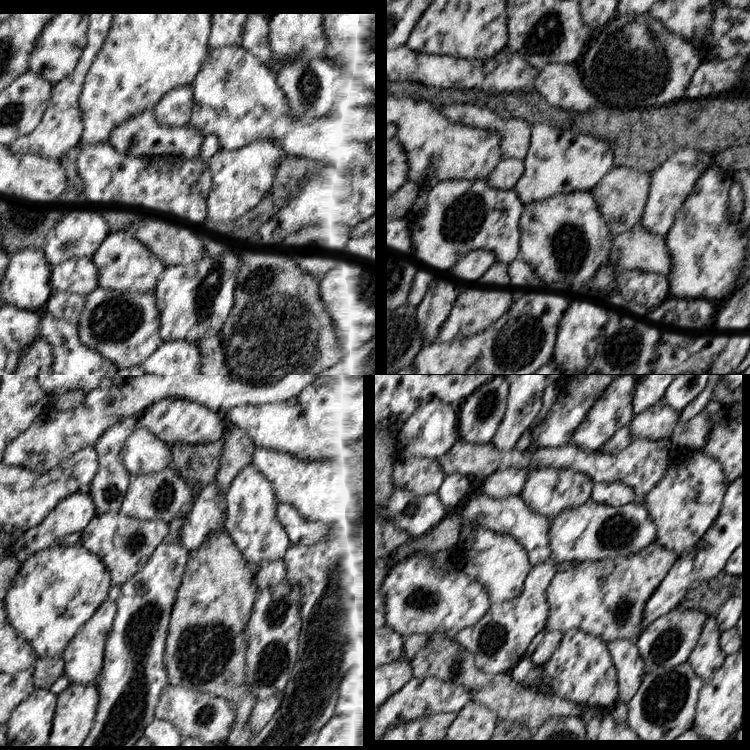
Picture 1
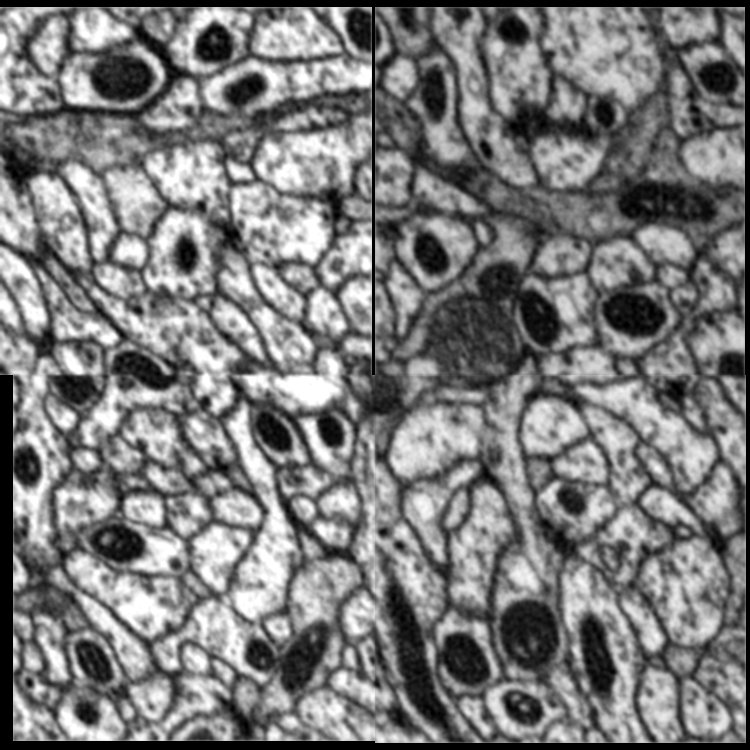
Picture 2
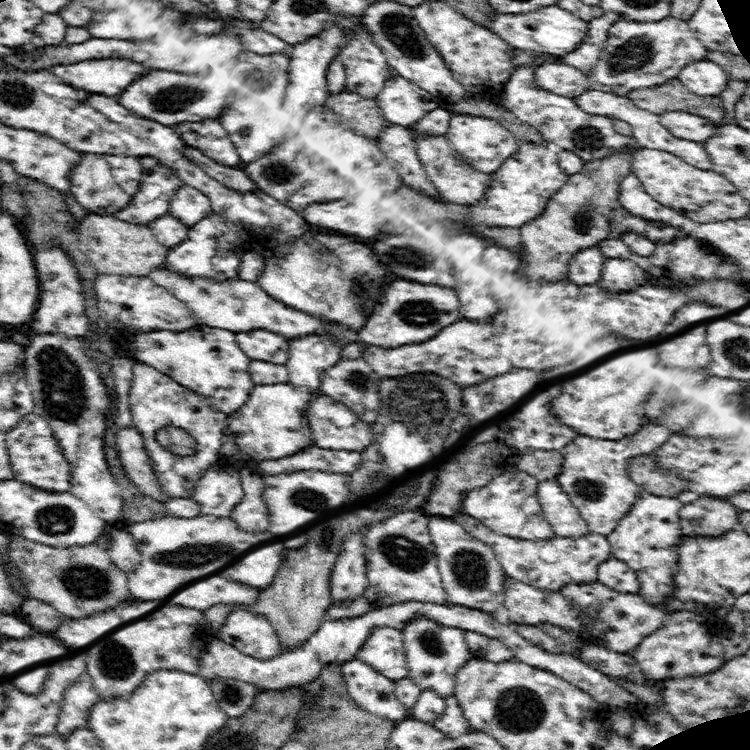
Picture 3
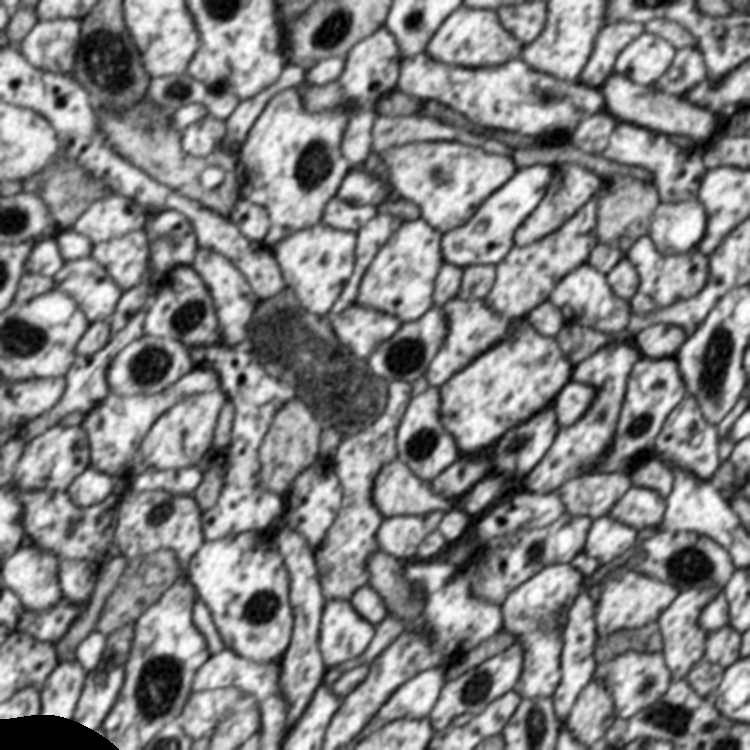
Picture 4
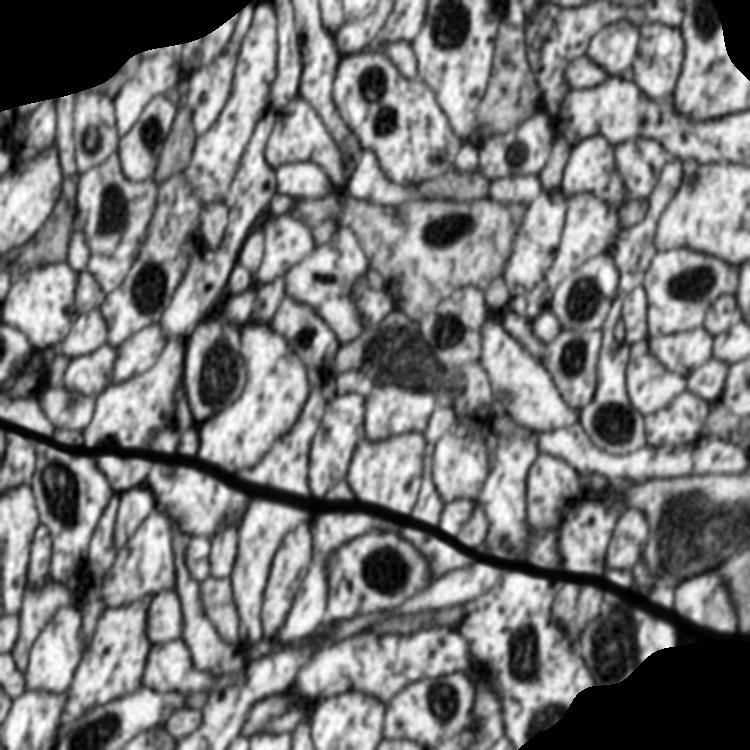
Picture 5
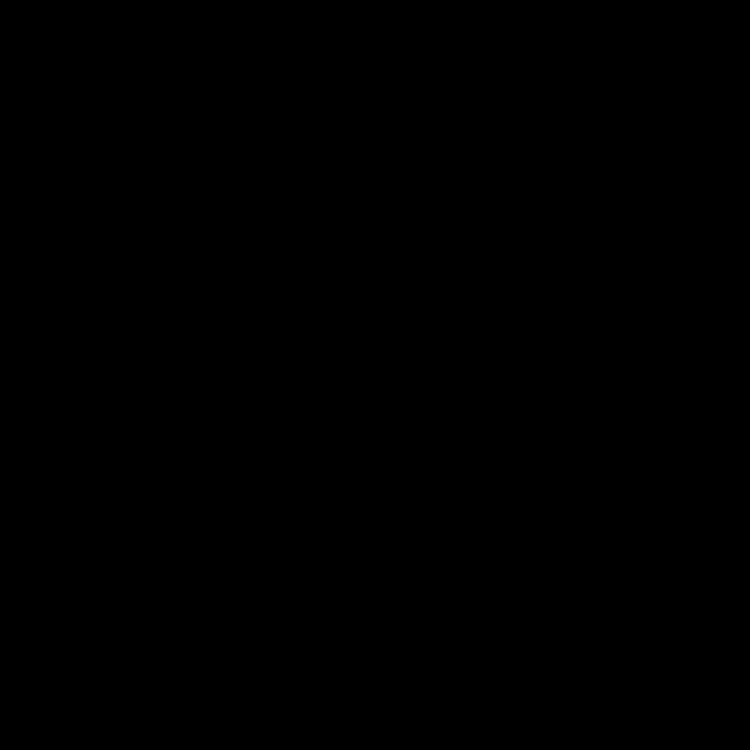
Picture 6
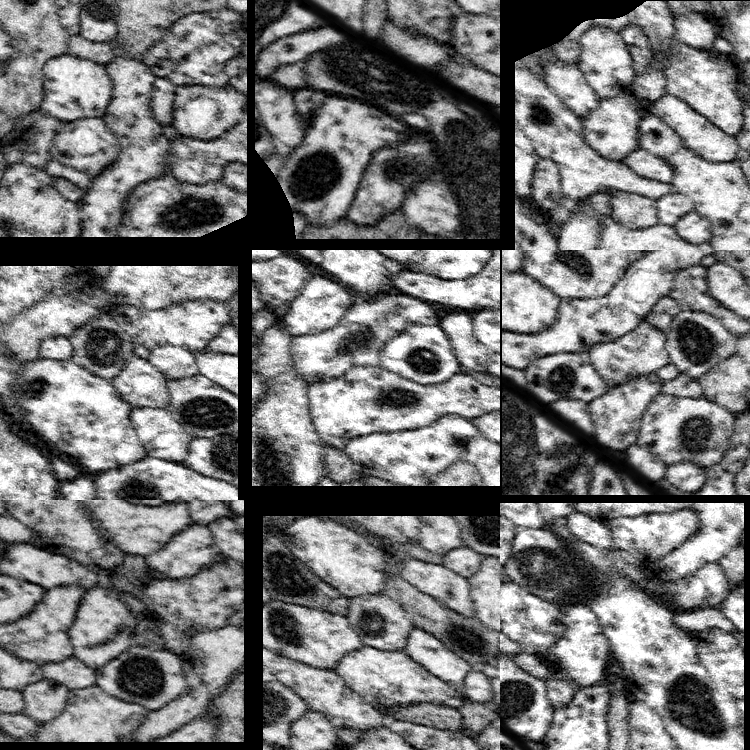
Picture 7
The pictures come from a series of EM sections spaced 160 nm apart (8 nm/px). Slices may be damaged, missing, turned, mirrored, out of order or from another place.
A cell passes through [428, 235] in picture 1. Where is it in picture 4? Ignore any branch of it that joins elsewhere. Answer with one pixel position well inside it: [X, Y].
[489, 238]

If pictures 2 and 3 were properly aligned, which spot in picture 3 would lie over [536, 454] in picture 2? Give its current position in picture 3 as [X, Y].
[522, 479]

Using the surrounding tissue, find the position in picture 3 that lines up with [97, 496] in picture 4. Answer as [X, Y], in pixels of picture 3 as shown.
[615, 557]

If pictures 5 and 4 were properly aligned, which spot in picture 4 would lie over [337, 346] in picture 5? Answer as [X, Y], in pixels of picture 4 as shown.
[392, 424]

